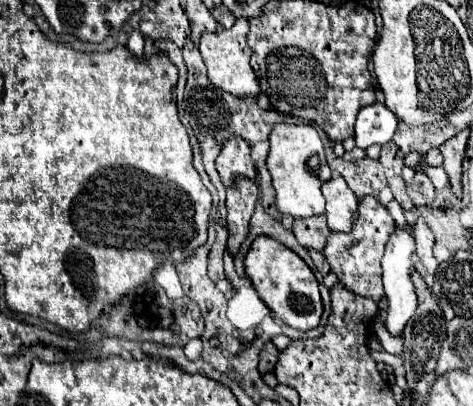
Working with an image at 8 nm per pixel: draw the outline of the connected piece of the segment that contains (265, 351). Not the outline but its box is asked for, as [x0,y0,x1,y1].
[258,341,280,375]

